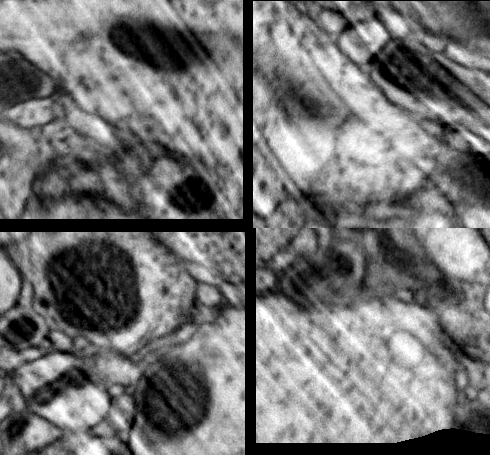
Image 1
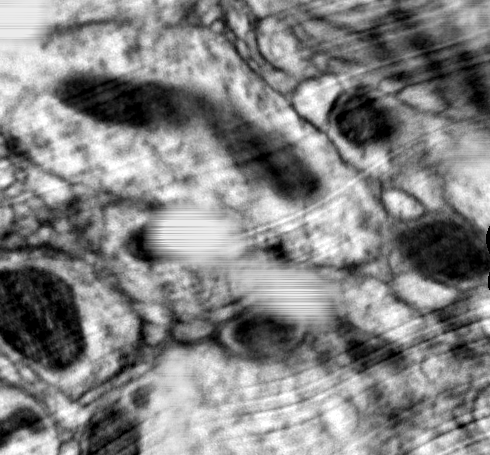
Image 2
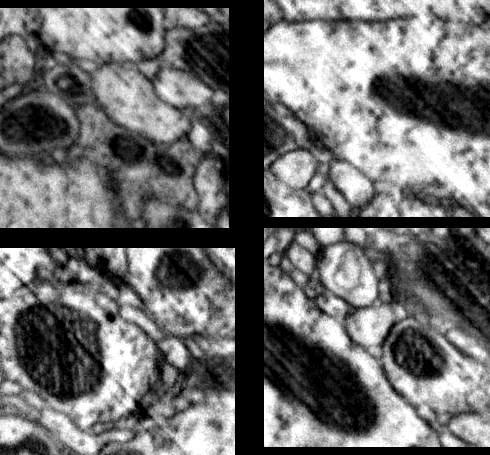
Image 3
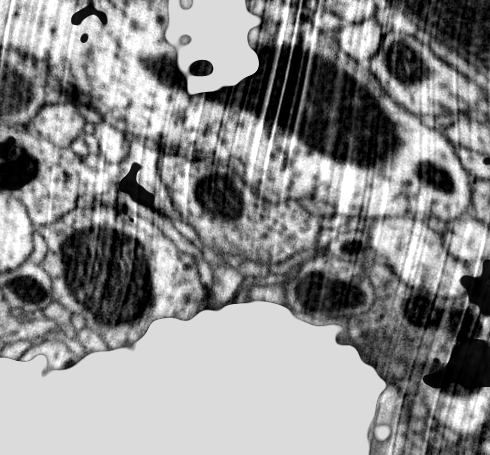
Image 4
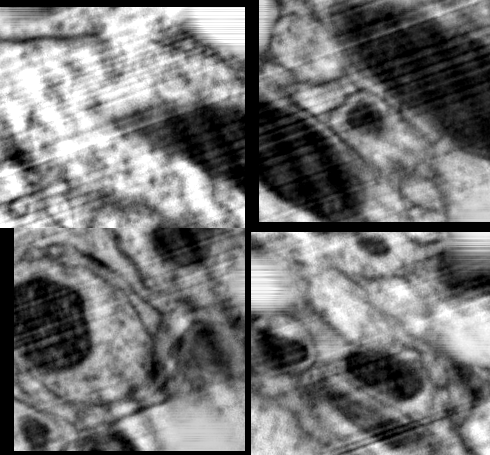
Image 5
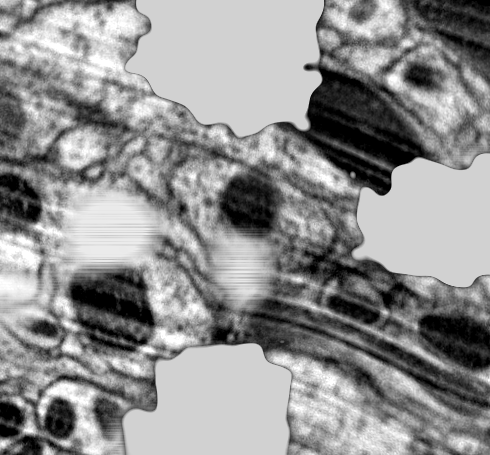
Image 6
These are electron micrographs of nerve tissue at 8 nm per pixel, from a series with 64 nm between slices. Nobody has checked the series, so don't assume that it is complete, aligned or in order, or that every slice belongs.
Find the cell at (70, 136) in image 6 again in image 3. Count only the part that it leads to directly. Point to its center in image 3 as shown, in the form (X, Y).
(298, 169)

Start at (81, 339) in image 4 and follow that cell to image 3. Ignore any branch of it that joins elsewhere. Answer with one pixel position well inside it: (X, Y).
(77, 442)

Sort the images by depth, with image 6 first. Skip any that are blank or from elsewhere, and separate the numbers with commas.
6, 5, 4, 3, 2, 1

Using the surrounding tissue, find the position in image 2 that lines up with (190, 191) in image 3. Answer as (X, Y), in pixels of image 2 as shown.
(421, 380)

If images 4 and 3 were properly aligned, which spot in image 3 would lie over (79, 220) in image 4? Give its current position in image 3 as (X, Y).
(36, 294)

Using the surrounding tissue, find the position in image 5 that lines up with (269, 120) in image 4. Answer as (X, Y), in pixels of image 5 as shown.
(211, 173)

